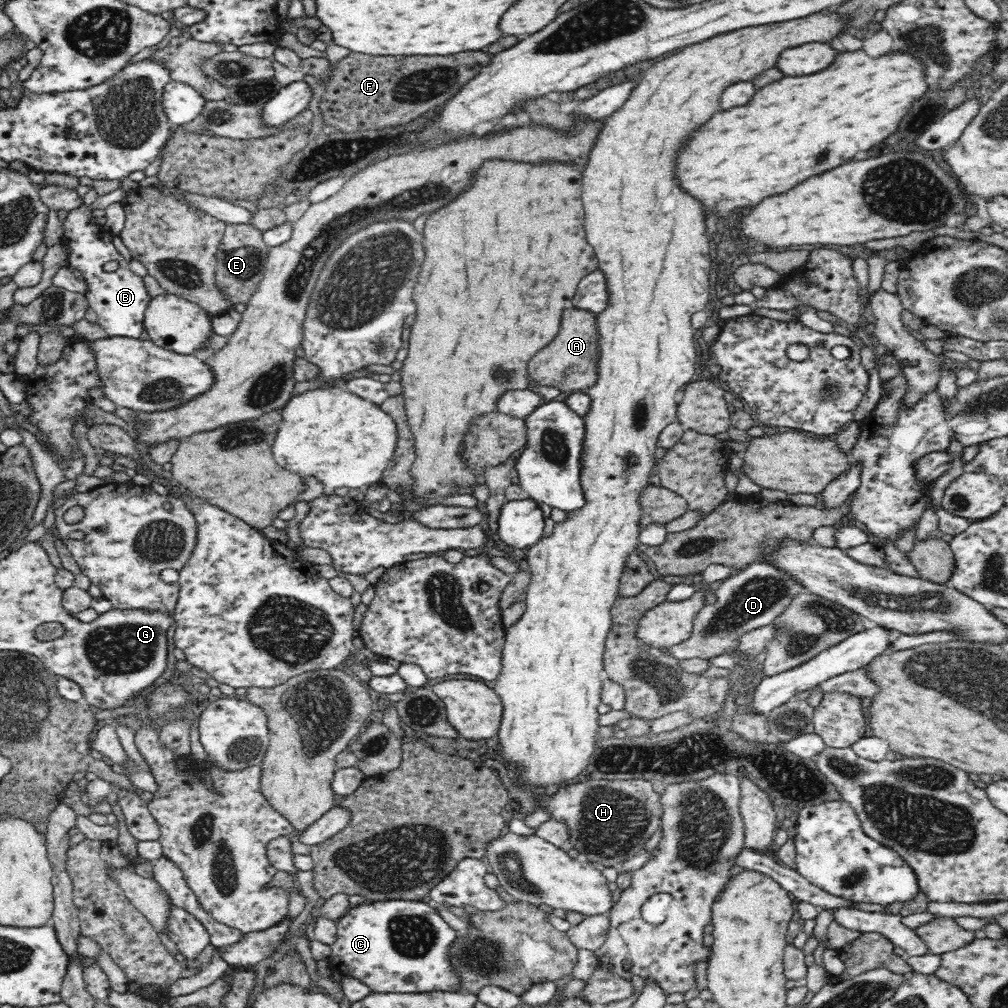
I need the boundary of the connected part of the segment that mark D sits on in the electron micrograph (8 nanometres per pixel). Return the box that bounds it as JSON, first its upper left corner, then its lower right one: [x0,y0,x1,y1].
[669,561,803,661]

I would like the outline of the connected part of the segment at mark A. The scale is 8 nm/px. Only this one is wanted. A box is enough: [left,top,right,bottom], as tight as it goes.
[527,310,597,392]

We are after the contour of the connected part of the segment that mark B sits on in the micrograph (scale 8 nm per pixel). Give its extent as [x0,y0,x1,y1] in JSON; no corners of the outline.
[62,206,151,339]

